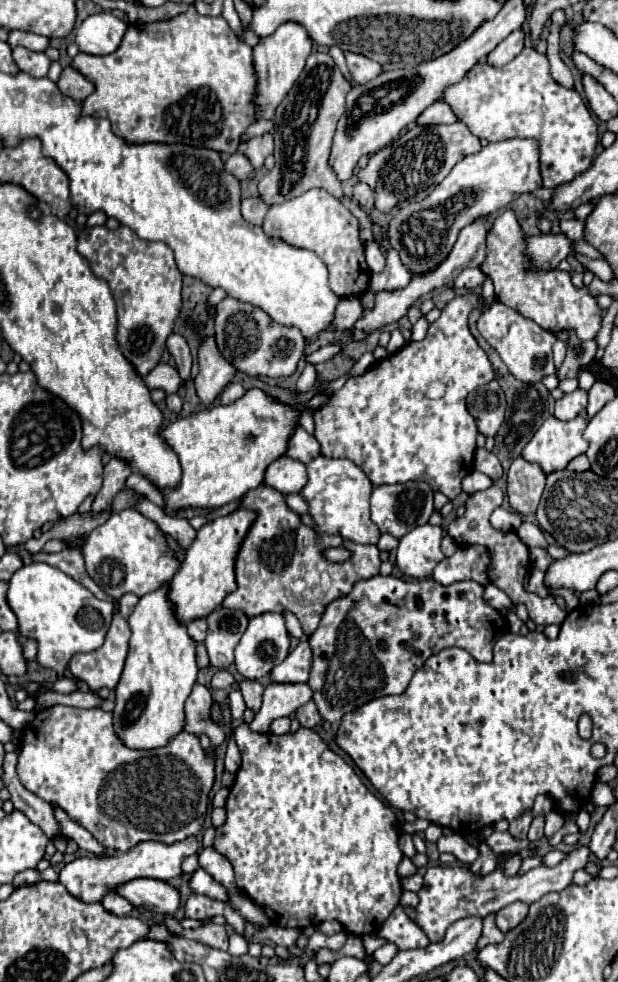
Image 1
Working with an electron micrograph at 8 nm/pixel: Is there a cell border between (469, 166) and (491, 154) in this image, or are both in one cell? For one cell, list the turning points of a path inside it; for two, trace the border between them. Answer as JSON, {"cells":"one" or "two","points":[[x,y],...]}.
{"cells":"one","points":[[480,165]]}

